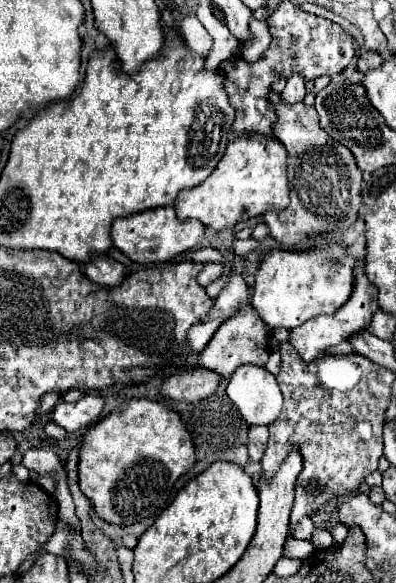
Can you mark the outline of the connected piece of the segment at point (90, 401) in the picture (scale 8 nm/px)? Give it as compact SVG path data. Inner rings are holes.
M96 391L86 393L80 401L76 403L64 403L64 409L54 409L52 419L66 431L76 431L80 427L92 425L100 419L100 413L104 409L104 397Z

